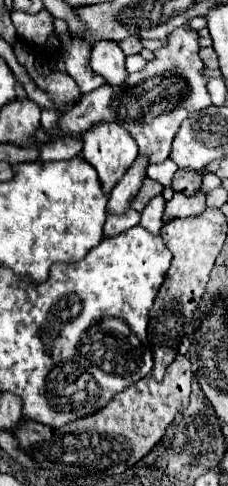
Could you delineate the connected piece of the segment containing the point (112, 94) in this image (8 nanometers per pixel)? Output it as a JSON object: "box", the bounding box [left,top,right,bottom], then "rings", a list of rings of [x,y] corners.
{"box":[37,28,211,164],"rings":[[[175,28],[167,36],[165,46],[153,52],[153,60],[149,60],[143,70],[129,74],[119,86],[105,84],[89,94],[83,94],[67,114],[59,116],[59,130],[53,134],[37,130],[37,140],[45,142],[47,138],[63,136],[67,132],[83,134],[97,122],[119,122],[135,138],[141,158],[147,158],[149,164],[163,162],[171,152],[171,142],[181,122],[211,106],[207,92],[209,78],[203,74],[203,68],[205,64],[199,58],[199,34],[191,28]]]}

